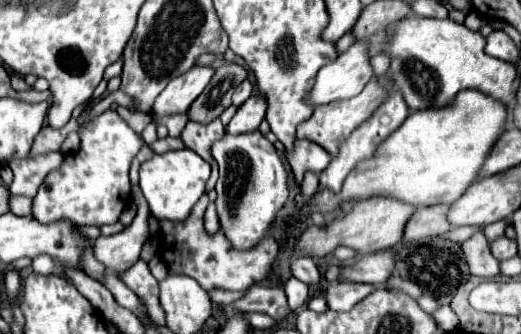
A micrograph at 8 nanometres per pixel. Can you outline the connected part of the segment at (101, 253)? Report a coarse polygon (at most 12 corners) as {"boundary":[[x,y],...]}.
{"boundary":[[138,185],[138,213],[124,231],[94,241],[96,259],[122,275],[148,239],[148,203]]}

